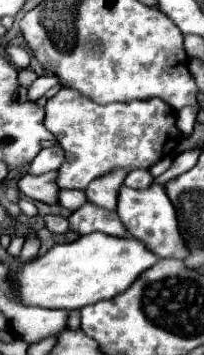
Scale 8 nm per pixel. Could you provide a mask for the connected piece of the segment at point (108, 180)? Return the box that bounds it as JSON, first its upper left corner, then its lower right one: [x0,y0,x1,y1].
[85,168,127,210]

